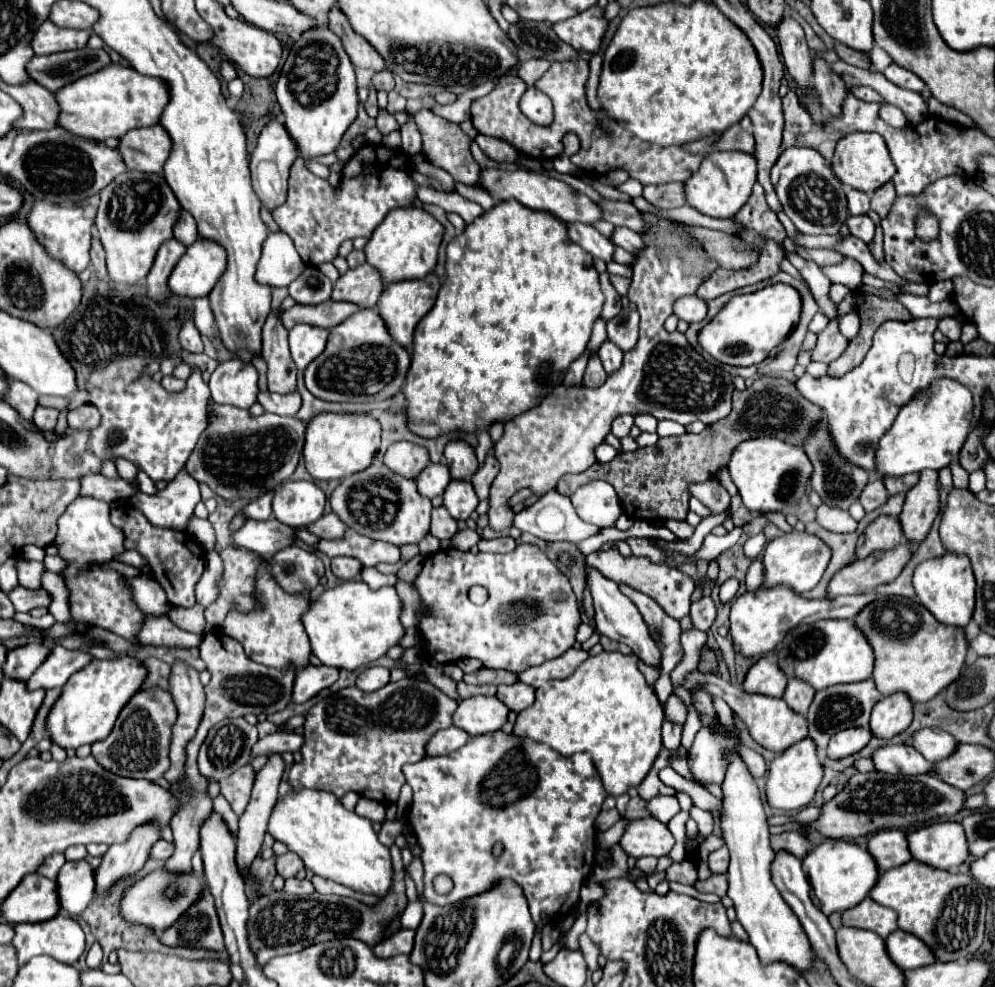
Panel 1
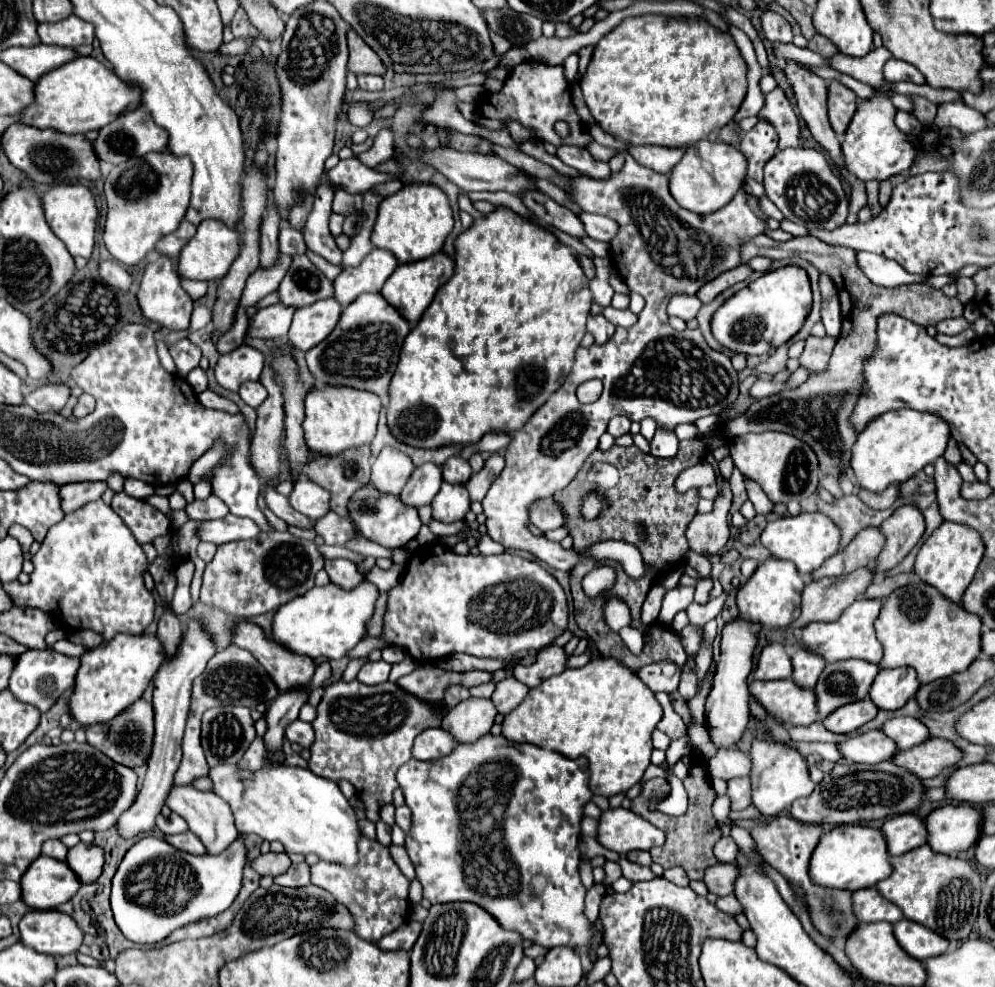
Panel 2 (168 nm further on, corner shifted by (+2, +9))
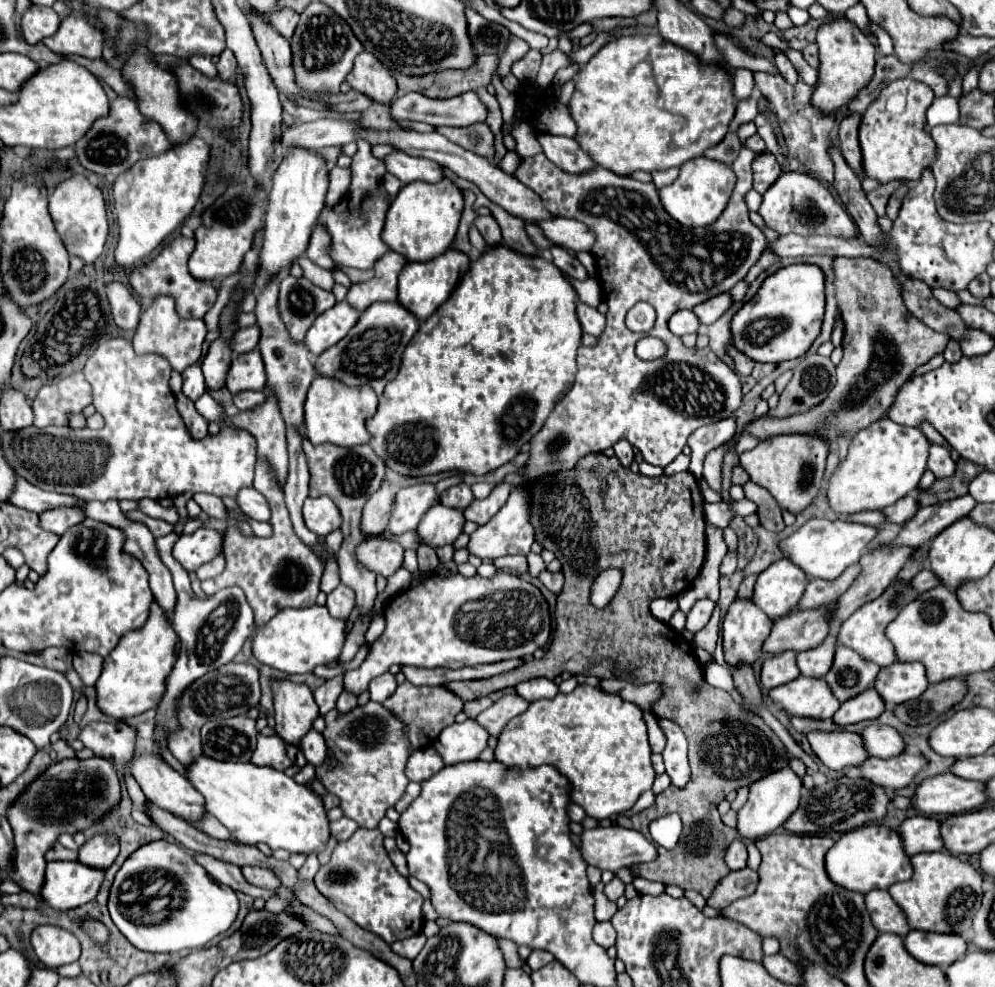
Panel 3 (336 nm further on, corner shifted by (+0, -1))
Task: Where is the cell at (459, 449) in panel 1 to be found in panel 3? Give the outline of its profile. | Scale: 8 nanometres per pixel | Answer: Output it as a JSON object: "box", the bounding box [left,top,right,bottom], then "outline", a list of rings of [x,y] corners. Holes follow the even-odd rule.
{"box":[441,483,475,511],"outline":[[[459,483],[459,485],[443,491],[443,495],[441,495],[441,503],[445,507],[453,507],[453,509],[461,509],[461,511],[467,509],[473,499],[475,497],[473,497],[469,485],[465,485],[465,483]]]}

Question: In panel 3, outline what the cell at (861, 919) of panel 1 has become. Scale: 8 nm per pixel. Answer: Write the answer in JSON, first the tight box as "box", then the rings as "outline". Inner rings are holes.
{"box":[865,889,911,937],"outline":[[[875,889],[865,895],[867,909],[871,913],[871,921],[881,933],[895,933],[905,937],[911,929],[907,925],[907,917],[903,909],[893,901],[893,897],[887,891]]]}

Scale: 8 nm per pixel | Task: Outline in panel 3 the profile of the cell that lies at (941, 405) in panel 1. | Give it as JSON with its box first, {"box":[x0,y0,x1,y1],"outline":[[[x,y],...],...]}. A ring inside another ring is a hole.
{"box":[827,417,929,517],"outline":[[[883,417],[877,423],[861,429],[849,443],[847,457],[839,461],[827,481],[827,503],[841,515],[849,517],[859,511],[879,511],[893,505],[897,499],[917,489],[921,475],[927,469],[929,441],[917,427],[897,425]]]}

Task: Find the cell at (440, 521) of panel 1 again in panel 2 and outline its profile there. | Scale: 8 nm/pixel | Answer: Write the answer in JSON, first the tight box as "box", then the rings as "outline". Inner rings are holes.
{"box":[429,519,467,537],"outline":[[[431,519],[431,521],[429,521],[429,529],[431,529],[437,537],[445,537],[445,535],[455,535],[455,533],[459,533],[459,531],[463,531],[463,529],[467,529],[467,527],[465,527],[465,523],[441,523],[441,521]]]}

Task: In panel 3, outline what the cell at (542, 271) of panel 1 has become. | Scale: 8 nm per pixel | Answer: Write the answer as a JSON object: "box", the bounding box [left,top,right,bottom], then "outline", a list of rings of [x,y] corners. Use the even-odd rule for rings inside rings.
{"box":[365,245,583,477],"outline":[[[497,245],[489,249],[485,255],[481,255],[477,261],[473,261],[469,271],[463,275],[459,287],[451,293],[451,297],[427,321],[421,323],[415,339],[409,343],[409,347],[405,349],[405,355],[401,357],[401,367],[397,371],[397,377],[391,383],[387,383],[375,415],[365,421],[367,431],[371,433],[369,445],[379,455],[379,459],[403,477],[425,477],[425,475],[435,475],[443,471],[485,475],[509,463],[521,451],[521,447],[529,443],[529,439],[543,427],[555,403],[565,395],[565,391],[569,391],[569,387],[575,381],[575,373],[577,373],[575,353],[577,353],[577,347],[581,345],[581,333],[583,333],[575,313],[577,299],[579,297],[575,289],[569,285],[569,281],[565,279],[565,275],[545,257],[523,257],[507,249],[505,245]]]}

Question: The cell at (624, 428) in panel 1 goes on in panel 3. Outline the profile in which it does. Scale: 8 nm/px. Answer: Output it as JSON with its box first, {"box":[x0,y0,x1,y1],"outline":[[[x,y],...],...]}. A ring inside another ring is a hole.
{"box":[613,441,633,467],"outline":[[[619,441],[617,447],[613,447],[613,449],[615,449],[615,455],[621,461],[621,465],[629,467],[631,461],[633,461],[633,449],[631,449],[631,445],[627,441]]]}

